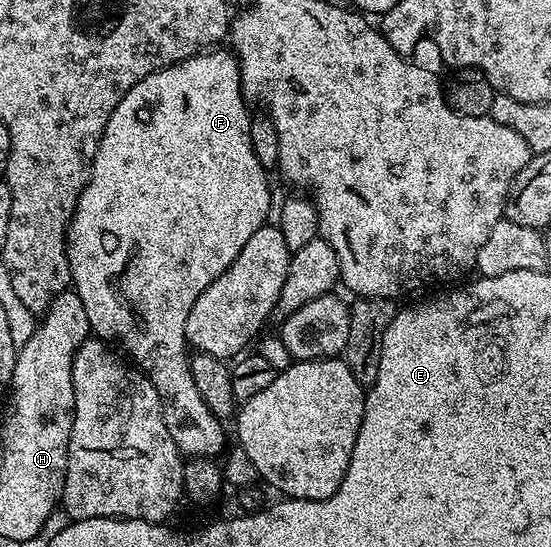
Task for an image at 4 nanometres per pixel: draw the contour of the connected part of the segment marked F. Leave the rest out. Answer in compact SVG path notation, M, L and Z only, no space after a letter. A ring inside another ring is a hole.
M215 47L197 54L196 57L187 57L184 61L176 61L174 65L153 71L153 75L145 75L145 79L138 81L125 95L125 99L117 103L113 115L109 115L109 123L105 123L97 155L91 164L91 174L77 199L75 214L67 229L67 262L71 268L71 285L85 306L85 315L89 315L91 333L96 338L114 343L142 372L147 374L149 383L153 383L160 401L163 402L165 427L169 427L169 435L173 435L173 443L178 447L180 454L188 458L218 458L228 442L226 443L227 437L223 434L224 422L215 417L213 411L209 411L205 399L201 399L201 391L197 391L197 383L191 374L185 319L189 319L189 311L193 311L193 303L197 303L201 291L205 291L205 287L209 287L209 283L220 277L229 267L229 263L233 263L233 259L241 255L241 247L245 247L245 243L249 243L249 238L253 236L253 231L260 229L268 220L267 212L271 209L271 189L267 186L269 173L257 161L250 145L252 114L247 113L249 105L243 96L239 62L234 52L224 49Z

